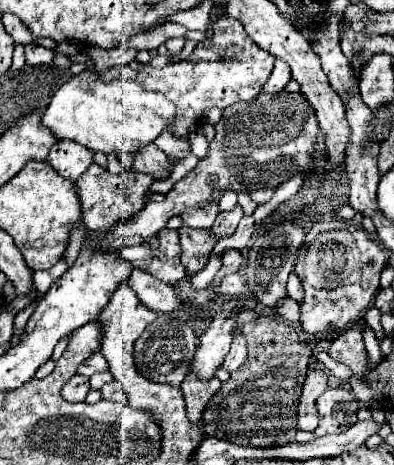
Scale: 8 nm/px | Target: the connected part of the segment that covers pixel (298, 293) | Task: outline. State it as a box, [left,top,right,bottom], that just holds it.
[287,273,303,303]

